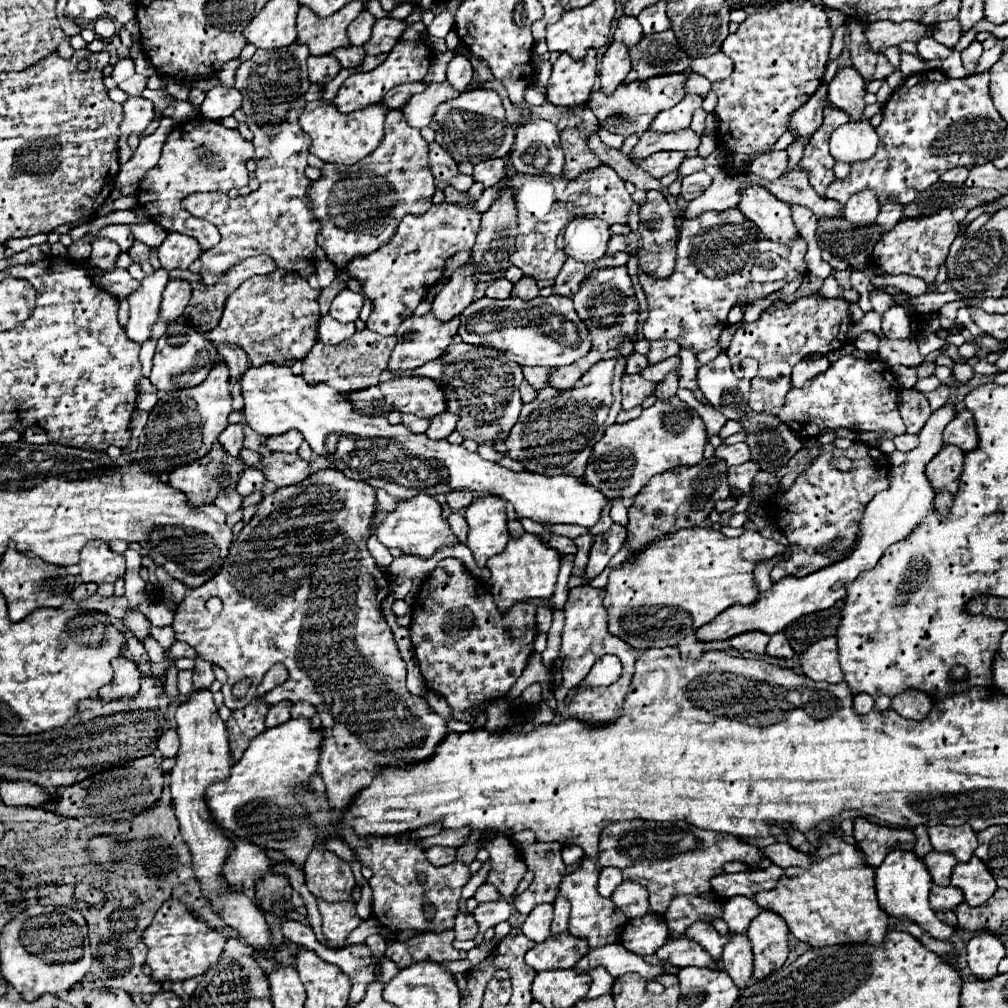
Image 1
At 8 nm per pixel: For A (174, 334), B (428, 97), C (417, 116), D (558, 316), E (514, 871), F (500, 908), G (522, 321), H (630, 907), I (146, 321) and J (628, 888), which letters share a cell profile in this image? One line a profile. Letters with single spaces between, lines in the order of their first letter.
A
B C
D G
E
F
H J
I

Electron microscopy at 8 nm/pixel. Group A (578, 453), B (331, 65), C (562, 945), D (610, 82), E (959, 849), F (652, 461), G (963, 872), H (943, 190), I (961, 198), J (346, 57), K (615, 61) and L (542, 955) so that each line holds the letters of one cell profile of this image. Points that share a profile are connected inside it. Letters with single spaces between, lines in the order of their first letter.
A
B
C L
D K
E
F
G
H I
J

